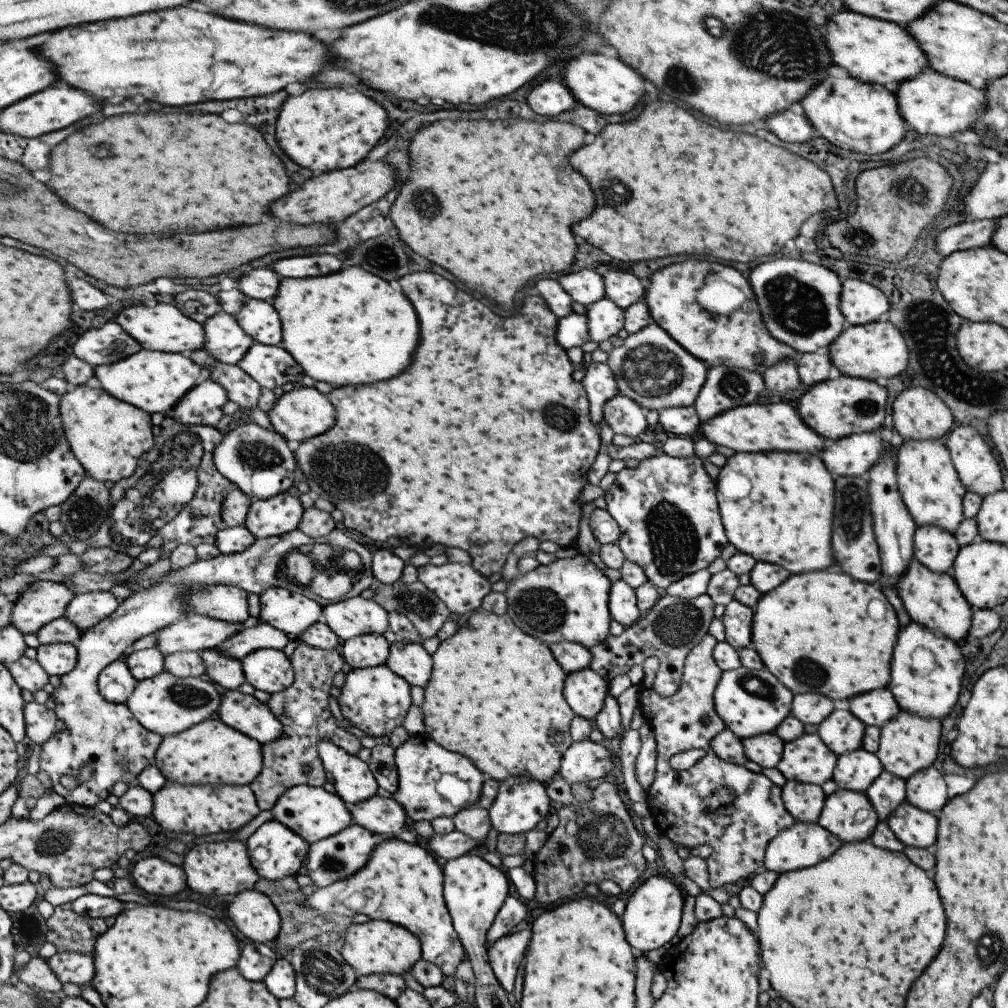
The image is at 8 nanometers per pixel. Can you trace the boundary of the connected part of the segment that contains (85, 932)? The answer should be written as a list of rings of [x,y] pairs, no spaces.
[[[73,903],[56,907],[55,912],[47,919],[48,942],[52,943],[59,953],[78,952],[83,955],[93,955],[98,944],[98,938],[109,930],[107,922],[102,923],[101,920],[101,918],[95,920],[94,918],[78,915],[73,910]]]

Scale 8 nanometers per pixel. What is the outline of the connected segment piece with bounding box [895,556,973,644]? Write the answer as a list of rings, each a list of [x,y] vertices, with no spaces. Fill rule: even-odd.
[[[912,556],[895,590],[911,621],[951,639],[955,644],[960,638],[967,639],[973,608],[959,592],[950,573],[931,572]]]

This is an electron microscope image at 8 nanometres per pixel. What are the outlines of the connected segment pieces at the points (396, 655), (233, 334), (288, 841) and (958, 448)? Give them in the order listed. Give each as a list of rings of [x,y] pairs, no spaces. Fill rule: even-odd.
[[[391,643],[386,664],[407,684],[423,688],[430,680],[432,658],[420,643]]]
[[[221,311],[206,320],[205,349],[213,358],[222,363],[238,365],[256,343],[234,316]]]
[[[279,821],[266,822],[246,842],[253,856],[254,867],[266,879],[278,881],[287,877],[296,877],[305,865],[310,854],[311,845],[298,833],[293,832],[287,825]]]
[[[954,425],[942,441],[948,450],[959,482],[966,492],[978,494],[983,498],[1002,490],[1001,474],[999,473],[1001,468],[999,468],[993,452],[991,452],[991,448],[985,444],[985,440],[981,438],[978,432],[975,432],[969,425]]]

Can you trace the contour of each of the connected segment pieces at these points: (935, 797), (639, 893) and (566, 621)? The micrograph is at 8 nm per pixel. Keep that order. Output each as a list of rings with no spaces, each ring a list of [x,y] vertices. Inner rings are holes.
[[[933,765],[906,778],[904,791],[905,801],[934,814],[937,814],[948,801],[943,775]]]
[[[657,874],[645,880],[627,898],[624,913],[619,919],[625,940],[635,954],[643,955],[648,950],[659,948],[676,935],[684,901],[681,893],[671,880]]]
[[[526,536],[523,540],[519,540],[511,548],[511,552],[505,556],[505,564],[500,570],[500,580],[505,583],[506,588],[503,593],[507,601],[505,613],[521,632],[535,637],[545,644],[569,641],[580,644],[589,650],[591,647],[602,643],[608,635],[608,626],[612,619],[608,609],[609,580],[595,564],[579,552],[573,557],[555,559],[551,564],[538,565],[529,572],[521,573],[516,565],[518,558],[526,552],[536,551],[538,544],[537,538]]]

